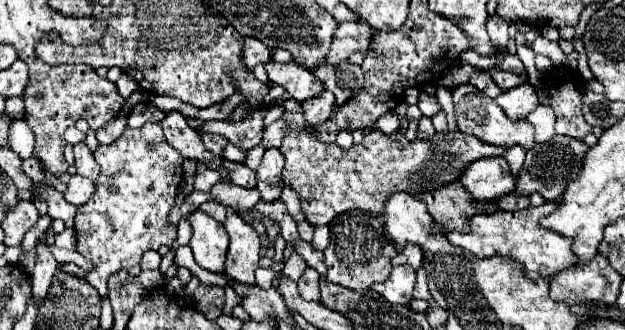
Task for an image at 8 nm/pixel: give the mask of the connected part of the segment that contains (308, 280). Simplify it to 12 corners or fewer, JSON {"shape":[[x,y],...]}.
{"shape":[[306,268],[298,280],[298,290],[304,300],[318,300],[320,274]]}

